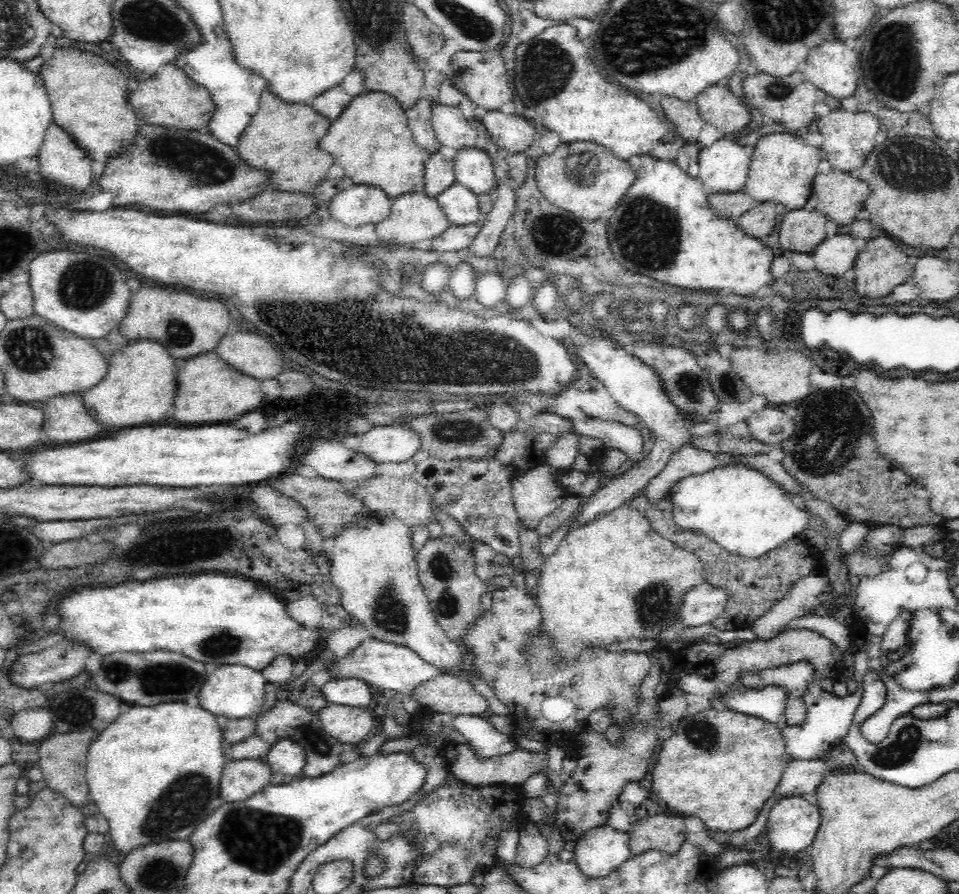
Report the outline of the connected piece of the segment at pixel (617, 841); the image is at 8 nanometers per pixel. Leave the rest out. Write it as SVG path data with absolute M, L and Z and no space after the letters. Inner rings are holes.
M604 825L582 834L573 861L586 877L605 878L630 857L629 834Z

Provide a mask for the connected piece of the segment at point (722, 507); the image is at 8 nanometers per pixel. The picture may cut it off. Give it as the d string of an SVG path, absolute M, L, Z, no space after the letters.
M741 465L680 478L669 488L667 497L673 503L673 519L678 527L706 535L730 554L742 558L763 557L798 536L808 524L808 514L784 496L780 483L774 484L764 471Z

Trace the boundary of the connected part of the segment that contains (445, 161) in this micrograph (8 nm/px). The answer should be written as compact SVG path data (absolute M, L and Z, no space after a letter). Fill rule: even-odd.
M444 145L436 152L426 154L424 182L429 198L436 199L455 183L454 154L456 150Z

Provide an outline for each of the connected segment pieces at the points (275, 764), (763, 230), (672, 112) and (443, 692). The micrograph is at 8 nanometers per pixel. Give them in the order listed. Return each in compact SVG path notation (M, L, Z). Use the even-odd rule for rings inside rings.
M288 736L279 737L271 744L266 763L276 774L299 778L306 764L306 753L302 745Z
M754 202L754 206L737 218L735 224L748 236L759 239L761 236L768 237L776 228L777 216L777 203Z
M666 96L662 100L662 108L666 114L662 114L665 121L678 132L686 144L698 145L698 134L705 125L704 119L698 113L696 99L688 102L679 98Z
M438 674L436 677L422 682L413 690L413 698L421 706L428 707L431 712L479 717L490 713L488 700L482 694L474 691L470 682L455 678L452 674Z

